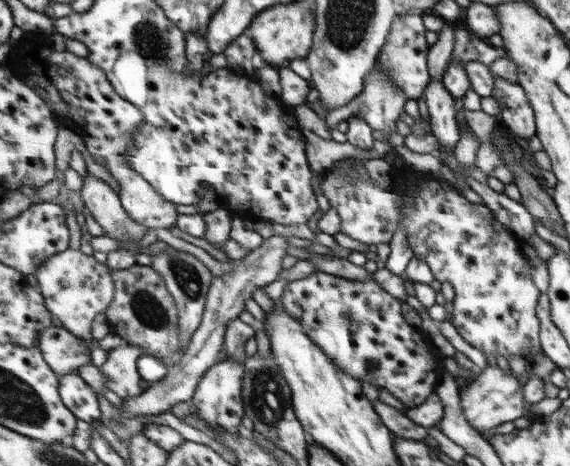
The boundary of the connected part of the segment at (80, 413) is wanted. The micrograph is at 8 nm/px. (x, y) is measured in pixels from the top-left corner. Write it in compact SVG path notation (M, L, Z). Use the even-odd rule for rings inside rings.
M80 373L63 375L61 381L63 400L80 419L91 423L103 418L99 393Z

